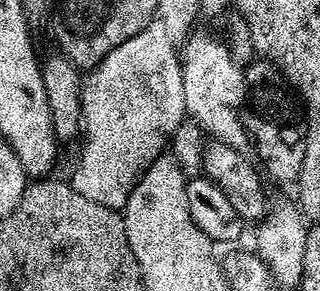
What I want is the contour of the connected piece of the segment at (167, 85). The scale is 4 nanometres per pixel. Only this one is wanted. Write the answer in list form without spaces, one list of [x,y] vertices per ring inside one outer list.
[[[155,18],[150,21],[148,26],[144,26],[144,30],[140,30],[140,34],[128,38],[128,42],[120,42],[120,46],[113,48],[96,67],[89,69],[89,71],[85,73],[82,82],[82,122],[86,141],[82,144],[82,153],[78,156],[78,165],[75,166],[74,173],[68,176],[68,183],[71,184],[77,192],[84,194],[84,198],[92,198],[92,202],[100,202],[100,206],[108,206],[109,208],[117,208],[119,210],[125,209],[128,198],[130,197],[131,188],[138,183],[146,167],[148,167],[157,156],[163,155],[170,137],[173,136],[178,125],[183,123],[186,115],[187,110],[186,103],[184,102],[184,82],[182,81],[182,61],[180,59],[180,52],[172,42],[172,38],[168,38],[168,30],[164,26],[164,22],[160,22]]]

